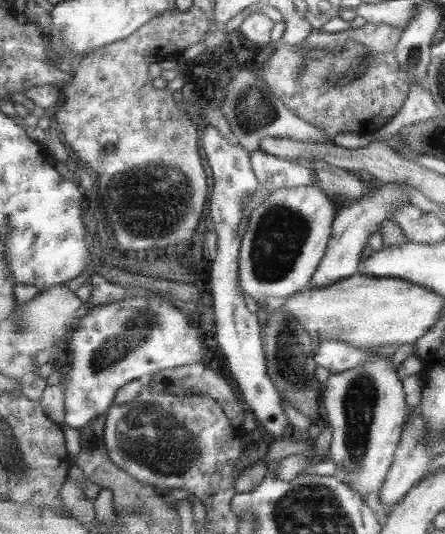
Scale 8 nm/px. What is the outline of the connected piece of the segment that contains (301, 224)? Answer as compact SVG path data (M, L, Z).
M316 185L295 186L267 192L267 197L249 216L247 231L241 238L239 279L246 296L258 304L272 304L300 292L311 284L312 277L323 262L331 241L337 214L330 195Z

